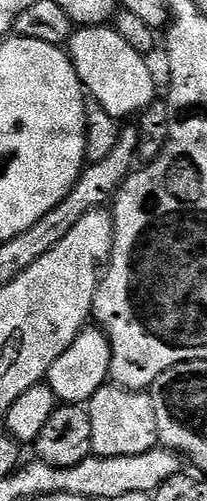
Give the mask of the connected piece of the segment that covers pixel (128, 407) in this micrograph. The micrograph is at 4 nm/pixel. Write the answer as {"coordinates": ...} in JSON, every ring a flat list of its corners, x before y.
{"coordinates":[[107,383,90,397,88,412,92,423,93,456,140,455,158,445,156,411,152,407,149,392,121,389,116,384]]}

